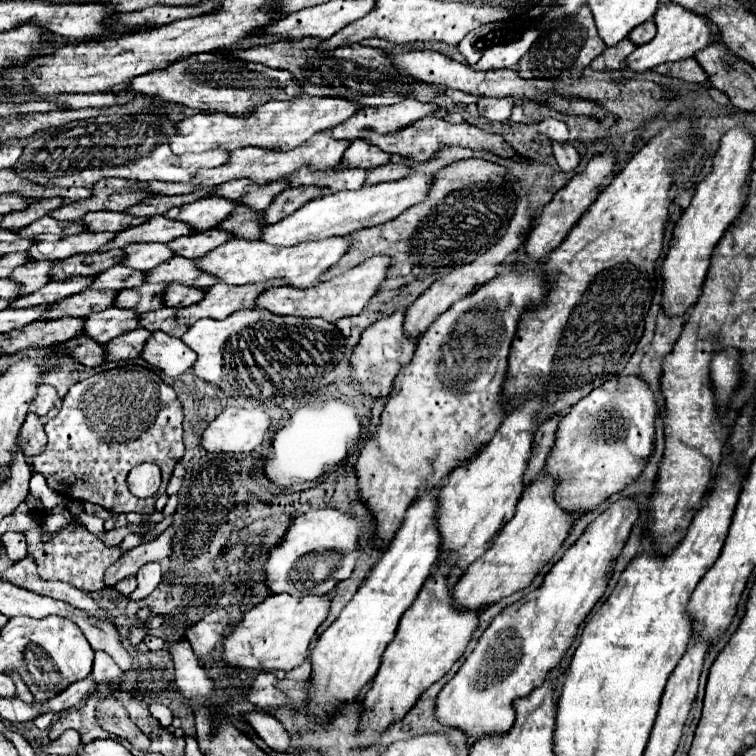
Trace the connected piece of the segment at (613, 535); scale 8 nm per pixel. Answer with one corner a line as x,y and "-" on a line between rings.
638,496
634,498
620,498
614,504
608,506
594,522
586,526
582,536
566,550
566,554
550,568
550,572
544,576
542,586
528,592
522,602
514,602
506,606
494,620
492,624
484,630
480,636
474,652
464,660
464,664
458,668
454,678
440,690
438,702
436,702
436,718
442,724
456,726
464,730
470,738
480,738
484,734
502,734
508,732
514,724
514,710
512,702
528,696
534,688
538,688
546,674
558,666
562,660
564,652
570,648
578,634
578,626
584,622
592,606
602,598
606,592
608,580
614,570
614,562
618,554
622,552
636,520
640,516
638,508

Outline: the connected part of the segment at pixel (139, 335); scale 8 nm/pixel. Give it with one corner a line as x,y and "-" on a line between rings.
136,328
132,332
126,332
124,336
118,336
116,340
110,340
106,344
106,360
138,358
150,336
152,332
148,332
146,328

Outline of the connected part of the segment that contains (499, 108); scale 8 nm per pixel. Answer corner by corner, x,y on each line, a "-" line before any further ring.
482,96
478,100
478,110
482,116
490,118
490,120
498,120
504,122
510,118
512,108
516,106
516,100
506,96
506,98
490,98
490,96

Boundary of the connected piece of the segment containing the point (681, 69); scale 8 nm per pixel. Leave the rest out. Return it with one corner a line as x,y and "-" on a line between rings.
694,58
688,60
678,60
678,62
668,62
656,68
656,72
666,74
666,76
674,76
674,78
682,78
686,82
698,82
702,86
710,86
706,80
704,70
700,68
700,64

